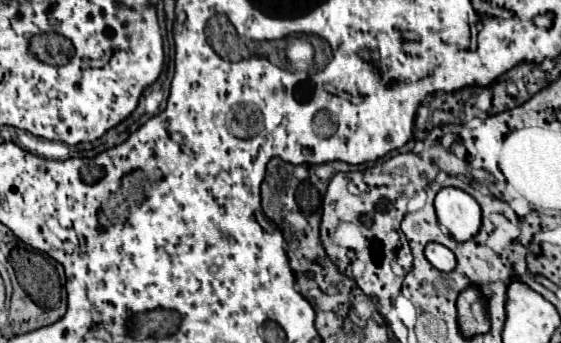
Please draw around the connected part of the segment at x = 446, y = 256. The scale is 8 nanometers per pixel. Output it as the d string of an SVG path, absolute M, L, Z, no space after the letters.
M430 242L426 244L426 250L424 250L428 262L438 268L440 272L452 272L456 268L456 256L452 254L450 248L438 244L438 242Z

